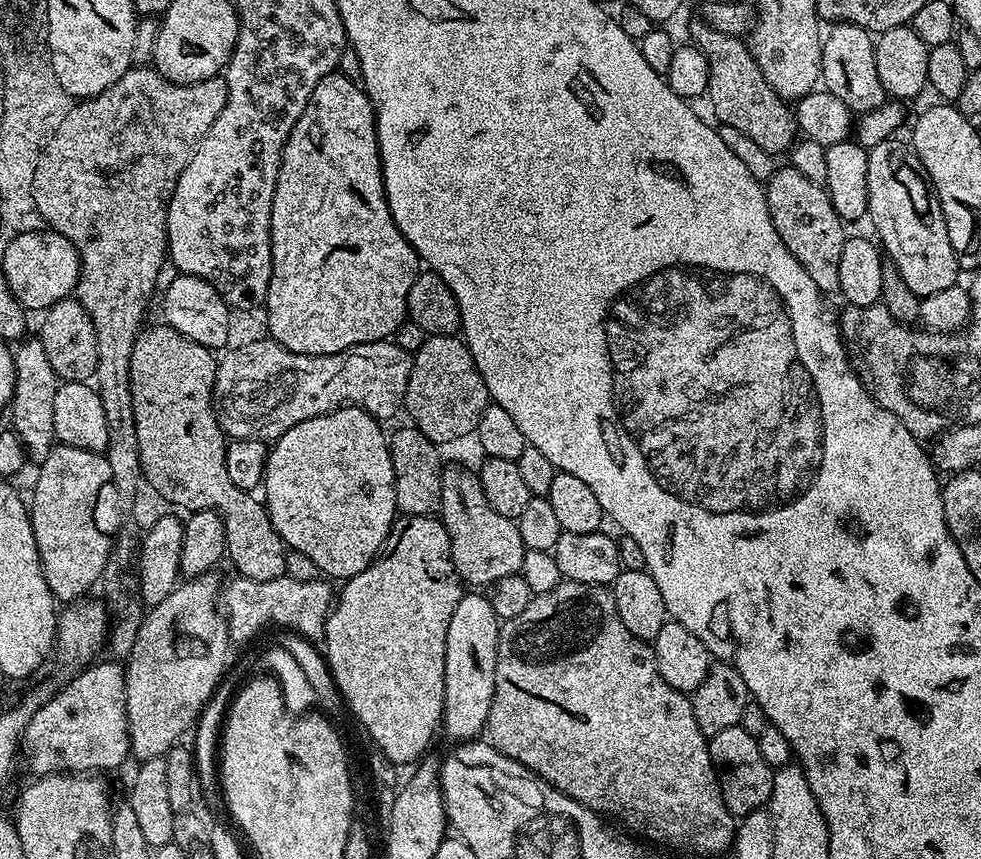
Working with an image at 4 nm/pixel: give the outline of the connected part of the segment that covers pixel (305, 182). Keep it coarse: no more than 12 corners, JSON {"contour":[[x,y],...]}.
{"contour":[[338,70],[274,190],[268,332],[333,356],[395,337],[422,261],[376,109]]}

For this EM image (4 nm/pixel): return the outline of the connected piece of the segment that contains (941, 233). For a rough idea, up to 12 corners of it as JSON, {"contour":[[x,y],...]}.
{"contour":[[911,147],[869,151],[868,216],[923,298],[957,283],[940,203]]}

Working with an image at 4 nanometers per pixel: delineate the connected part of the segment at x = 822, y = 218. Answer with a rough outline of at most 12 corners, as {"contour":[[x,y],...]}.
{"contour":[[780,166],[770,222],[820,292],[839,293],[846,224],[824,185]]}

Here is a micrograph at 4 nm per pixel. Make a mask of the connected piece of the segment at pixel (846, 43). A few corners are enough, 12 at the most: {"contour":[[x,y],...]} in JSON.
{"contour":[[833,23],[822,44],[823,87],[853,114],[886,103],[876,41]]}

